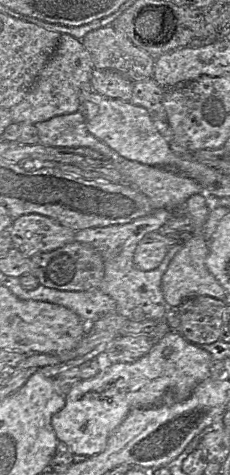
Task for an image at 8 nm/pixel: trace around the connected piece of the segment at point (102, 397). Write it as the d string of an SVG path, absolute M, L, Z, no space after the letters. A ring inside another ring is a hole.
M170 330L163 338L159 341L154 342L150 351L141 357L140 359L132 362L132 363L113 363L113 364L104 364L102 370L94 377L90 379L80 380L77 382L71 390L64 396L65 405L64 407L55 413L51 418L51 425L54 429L57 439L60 442L63 442L67 445L69 450L73 455L82 455L87 457L92 457L101 451L104 450L109 436L114 432L114 430L122 423L122 421L126 418L128 413L135 408L141 407L149 407L155 406L159 404L173 404L176 402L181 402L188 399L195 387L202 382L203 380L209 378L211 376L211 364L212 357L209 352L204 350L201 346L190 343L187 341L178 331Z

